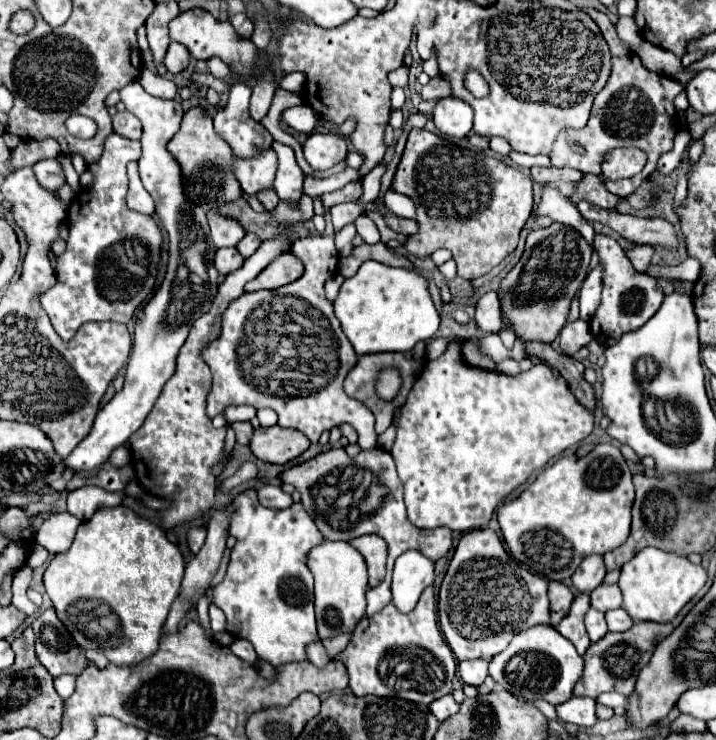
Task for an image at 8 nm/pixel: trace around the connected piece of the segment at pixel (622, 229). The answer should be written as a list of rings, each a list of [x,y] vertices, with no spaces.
[[[585,200],[577,202],[577,210],[585,220],[607,224],[633,244],[651,244],[667,250],[677,250],[677,232],[665,218],[637,218],[617,210],[599,208]]]

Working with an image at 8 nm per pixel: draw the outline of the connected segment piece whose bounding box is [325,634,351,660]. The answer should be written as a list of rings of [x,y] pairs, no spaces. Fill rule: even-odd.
[[[339,634],[339,636],[331,638],[331,640],[325,640],[325,650],[327,650],[329,660],[337,658],[337,654],[339,654],[339,652],[341,652],[341,650],[347,646],[349,636],[351,636],[351,634]]]

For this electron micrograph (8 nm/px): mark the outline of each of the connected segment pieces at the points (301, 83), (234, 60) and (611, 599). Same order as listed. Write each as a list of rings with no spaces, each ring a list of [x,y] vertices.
[[[294,72],[286,75],[281,81],[281,87],[289,92],[298,92],[305,86],[305,75],[300,72]]]
[[[201,8],[181,12],[177,18],[169,22],[169,32],[171,32],[171,40],[177,40],[179,44],[183,44],[195,60],[209,60],[213,56],[219,56],[225,64],[233,66],[241,74],[241,78],[251,76],[251,72],[255,70],[255,64],[257,64],[255,44],[251,40],[241,40],[241,36],[233,30],[229,22],[219,22]]]
[[[601,584],[589,596],[591,596],[591,606],[601,612],[609,612],[621,606],[621,590],[617,584]]]

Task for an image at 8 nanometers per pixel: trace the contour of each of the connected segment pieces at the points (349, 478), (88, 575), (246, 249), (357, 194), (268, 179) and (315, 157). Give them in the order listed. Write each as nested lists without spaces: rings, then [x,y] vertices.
[[[331,448],[327,452],[317,454],[315,458],[297,464],[281,474],[281,480],[293,484],[295,490],[301,492],[301,504],[307,514],[313,518],[315,526],[327,540],[353,540],[361,534],[379,534],[385,538],[389,546],[387,560],[387,576],[385,580],[367,590],[367,616],[379,612],[391,600],[391,572],[395,558],[403,552],[415,548],[421,550],[429,560],[437,562],[451,548],[451,530],[449,528],[433,528],[421,530],[411,526],[407,520],[405,504],[403,504],[403,486],[395,470],[395,462],[391,454],[383,448],[361,450],[355,458],[349,458],[343,448]]]
[[[103,506],[97,508],[89,520],[81,522],[71,548],[53,556],[43,580],[59,620],[67,626],[79,646],[101,652],[113,664],[131,666],[157,652],[161,628],[179,592],[183,570],[183,554],[179,546],[167,540],[161,526],[149,522],[143,516],[137,516],[127,506]]]
[[[247,234],[247,236],[237,244],[237,250],[241,252],[243,258],[249,258],[259,246],[261,246],[261,240],[257,238],[257,234]]]
[[[351,182],[351,184],[347,184],[345,188],[341,188],[341,190],[337,190],[337,192],[323,194],[323,196],[321,196],[321,202],[323,202],[325,208],[331,208],[331,206],[335,206],[335,204],[359,200],[359,198],[361,198],[361,192],[363,192],[361,184],[359,184],[359,182]]]
[[[269,148],[253,158],[237,158],[233,156],[233,174],[239,180],[243,192],[255,194],[263,188],[273,186],[277,170],[277,154]]]
[[[315,132],[303,144],[303,152],[313,170],[329,170],[347,156],[347,140],[339,132]]]

